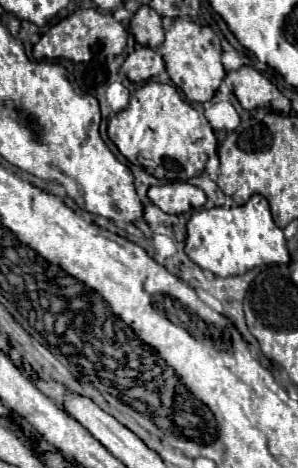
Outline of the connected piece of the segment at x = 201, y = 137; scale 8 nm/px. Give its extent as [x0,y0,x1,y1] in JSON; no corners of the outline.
[108,81,218,181]

